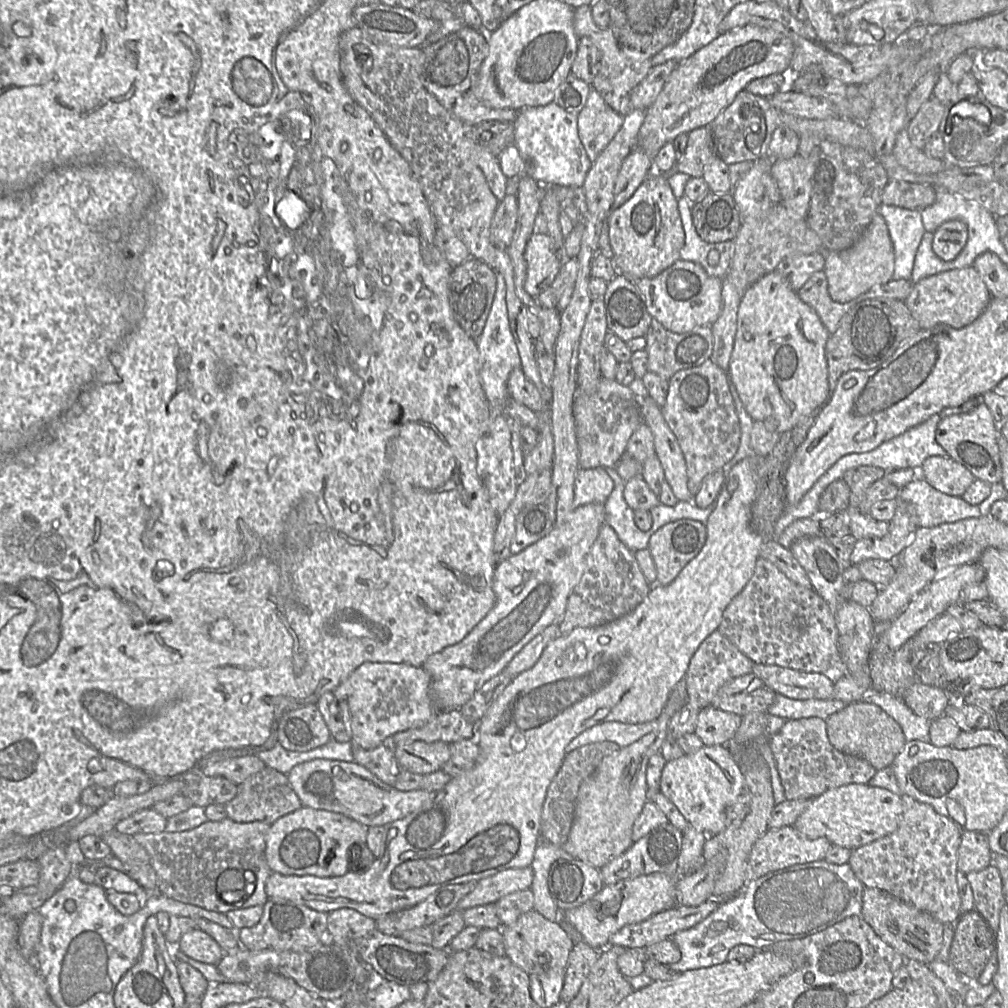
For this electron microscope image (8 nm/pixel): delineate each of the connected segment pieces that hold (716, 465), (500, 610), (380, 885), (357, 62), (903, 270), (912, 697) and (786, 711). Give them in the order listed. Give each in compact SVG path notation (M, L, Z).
M711 358L698 367L680 370L669 379L662 415L683 452L688 489L694 497L702 481L721 470L736 454L740 444L740 421L729 387L729 376Z
M590 503L574 508L567 514L564 522L554 526L548 535L496 565L492 586L496 595L494 607L465 638L430 655L422 665L431 677L432 697L437 711L459 709L485 682L500 674L535 636L548 626L559 624L565 613L568 597L583 575L587 555L604 523L603 504Z
M754 455L741 460L730 468L716 499L716 506L705 523L706 540L703 547L697 556L686 564L672 583L666 586L651 585L652 587L644 600L632 612L615 621L598 627L578 627L568 635L559 635L547 645L532 668L514 677L477 724L475 739L477 739L480 748L480 755L476 764L462 774L451 777L451 780L441 790L432 793L429 801L417 810L402 819L384 825L385 848L383 854L376 858L367 870L354 871L350 869L345 875L338 877L282 875L278 872L271 872L265 885L268 898L290 900L325 913L341 908L351 908L362 915L377 920L385 914L400 911L422 902L444 885L479 881L505 869L530 866L541 839L541 812L547 789L567 754L566 747L570 741L586 729L603 722L617 721L638 724L656 720L660 716L670 692L684 678L689 662L700 644L718 629L723 611L751 578L759 558L760 547L764 542L764 539L750 527L751 507L757 490L757 464L759 464L759 457Z
M357 26L345 30L339 37L340 70L343 84L350 96L362 106L383 131L391 145L410 165L417 178L425 199L436 219L437 226L448 227L460 239L470 255L503 276L506 285L506 305L511 333L514 337L525 376L535 385L544 402L544 409L535 412L539 417L537 443L524 458L524 473L530 475L545 469L552 469L554 441L551 426L551 387L545 386L540 378L536 357L535 340L526 328L526 307L518 298L514 285L514 271L507 250L496 247L490 239L490 224L499 201L490 190L485 176L474 161L473 125L466 124L454 117L438 100L433 97L421 82L424 53L421 47L397 47L375 44Z
M881 205L878 213L884 218L894 248L894 280L910 280L915 256L925 228L921 211L892 205Z
M920 682L909 687L901 699L916 715L930 721L943 715L949 705L949 696L945 690Z
M780 694L776 695L767 713L786 720L818 717L826 720L832 714L840 711L849 704L841 700L795 700Z

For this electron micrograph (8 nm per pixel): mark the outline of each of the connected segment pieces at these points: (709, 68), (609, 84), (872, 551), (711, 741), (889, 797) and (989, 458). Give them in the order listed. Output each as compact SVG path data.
M748 24L721 33L680 61L671 72L660 94L646 110L637 146L654 159L659 150L679 134L708 126L750 81L775 73L787 74L793 54L791 39L774 30Z
M582 5L574 9L574 31L579 38L590 38L600 53L600 70L593 79L591 88L596 90L615 112L626 116L632 110L631 92L652 69L653 56L620 45L609 27L601 28L594 23L591 5Z
M899 498L896 511L889 521L888 533L881 538L863 538L857 540L849 559L849 565L857 566L867 559L890 561L898 556L909 544L917 525L915 507Z
M708 706L699 711L694 733L704 746L727 745L737 731L741 716Z
M852 783L827 790L812 799L793 826L810 839L825 837L832 845L854 850L894 832L902 813L900 795L869 784Z
M983 402L975 410L945 417L936 429L936 441L954 461L966 467L975 477L989 484L1000 483L1002 466L998 447L999 428Z

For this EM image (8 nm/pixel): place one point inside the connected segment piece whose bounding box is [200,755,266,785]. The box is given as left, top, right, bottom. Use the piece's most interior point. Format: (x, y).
(238, 769)

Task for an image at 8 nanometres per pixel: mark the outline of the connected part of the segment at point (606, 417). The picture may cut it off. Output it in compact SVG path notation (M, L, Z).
M601 378L594 395L576 394L572 411L579 469L615 468L625 453L631 435L643 422L639 399L630 388L605 378Z

